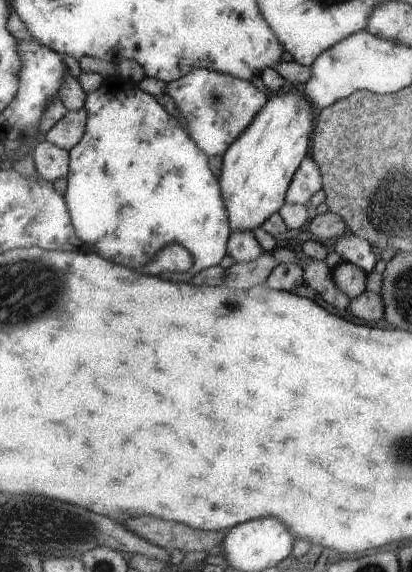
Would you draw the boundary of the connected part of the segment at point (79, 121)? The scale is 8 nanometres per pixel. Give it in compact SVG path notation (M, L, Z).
M84 106L76 111L66 111L63 118L46 132L45 139L69 152L83 136L87 119Z

